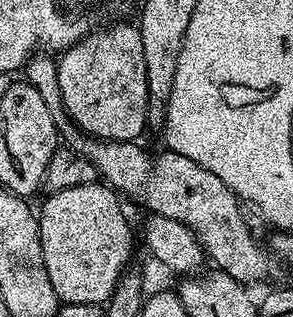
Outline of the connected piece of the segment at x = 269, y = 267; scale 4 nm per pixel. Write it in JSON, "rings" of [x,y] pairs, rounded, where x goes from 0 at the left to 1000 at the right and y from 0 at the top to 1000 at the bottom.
{"rings":[[[119,174],[92,196],[82,215],[85,249],[119,271],[140,297],[140,312],[154,322],[154,338],[167,347],[167,363],[181,372],[181,388],[195,401],[205,429],[283,495],[304,502],[321,524],[334,527],[341,562],[382,596],[423,618],[440,615],[461,631],[498,647],[515,672],[536,672],[556,688],[594,691],[611,703],[631,707],[679,757],[710,814],[737,833],[730,836],[751,858],[775,861],[788,877],[809,880],[840,899],[867,899],[928,874],[945,839],[942,814],[898,776],[884,779],[836,697],[823,666],[826,644],[788,593],[768,587],[768,571],[666,514],[642,492],[584,473],[553,476],[556,483],[515,495],[512,483],[474,464],[471,448],[451,445],[348,445],[287,426],[270,401],[235,369],[218,319],[208,312],[205,249],[198,196],[167,174]]]}

